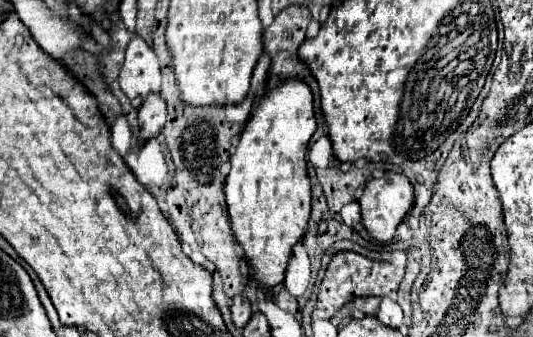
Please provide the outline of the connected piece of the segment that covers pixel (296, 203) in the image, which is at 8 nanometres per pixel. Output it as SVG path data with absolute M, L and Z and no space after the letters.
M287 80L283 84L273 84L259 98L257 110L243 128L235 154L231 156L231 172L225 182L227 212L237 244L249 264L249 280L257 288L271 292L275 286L283 284L293 246L305 236L305 228L311 214L311 186L307 176L307 144L317 130L313 114L313 96L307 84L301 80Z

